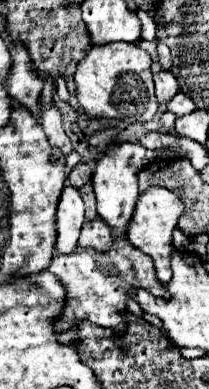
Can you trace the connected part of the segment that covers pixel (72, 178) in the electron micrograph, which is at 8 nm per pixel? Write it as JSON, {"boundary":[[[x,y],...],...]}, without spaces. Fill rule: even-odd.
{"boundary":[[[86,162],[76,164],[76,166],[72,168],[72,172],[68,174],[68,184],[74,186],[74,188],[80,188],[82,184],[90,182],[90,172],[92,172],[92,168],[90,168]]]}

